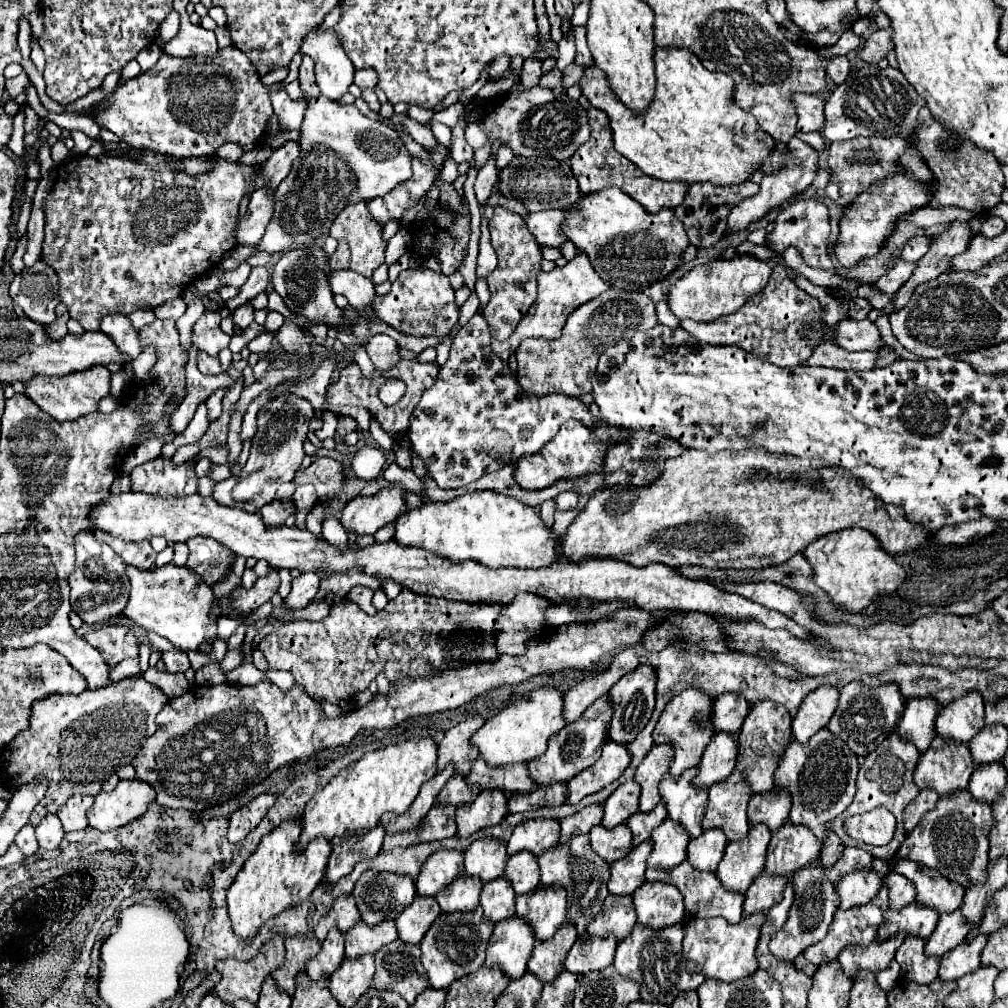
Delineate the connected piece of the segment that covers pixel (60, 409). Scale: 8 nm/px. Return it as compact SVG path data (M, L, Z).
M104 365L90 367L86 371L70 373L66 377L34 377L24 383L24 395L32 399L42 411L56 421L74 421L80 415L98 411L98 401L110 393L110 371Z

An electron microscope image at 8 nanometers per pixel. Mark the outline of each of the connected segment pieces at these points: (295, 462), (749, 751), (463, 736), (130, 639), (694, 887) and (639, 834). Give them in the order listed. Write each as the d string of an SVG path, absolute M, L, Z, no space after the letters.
M280 395L276 401L272 401L272 407L268 413L262 413L258 415L258 433L254 435L254 443L252 443L252 449L250 449L250 457L248 457L248 463L246 467L242 469L242 475L248 475L248 473L254 473L254 471L264 471L266 479L264 479L264 487L262 491L246 501L246 503L236 503L232 501L232 487L236 485L236 479L226 479L222 483L216 485L212 497L222 503L222 505L228 505L228 507L240 507L244 511L250 511L250 513L256 513L260 511L262 505L270 503L276 495L276 487L280 483L286 483L286 481L292 481L302 459L304 459L304 439L308 435L308 425L310 425L310 419L314 417L312 413L312 405L302 399L302 397L296 397L296 395Z
M768 699L762 703L752 705L740 733L740 753L736 761L736 769L742 771L750 783L752 793L766 793L774 787L774 771L782 759L784 749L792 741L792 717L786 707L778 703L770 703Z
M472 715L446 731L444 739L438 743L438 771L448 763L454 763L458 775L470 773L470 767L478 757L478 749L470 743L470 737L484 725L484 721L482 715Z
M104 625L98 627L98 631L88 633L84 639L100 653L104 653L104 661L108 661L110 667L118 665L122 659L138 657L138 643L128 627Z
M688 861L680 863L680 867L674 867L674 869L648 867L646 881L662 881L662 883L670 883L670 885L678 887L678 891L684 895L684 907L686 907L688 915L694 919L698 919L698 917L724 917L728 923L738 923L742 919L744 895L738 895L734 891L726 891L726 887L722 887L716 873L698 871Z
M660 801L658 807L654 807L654 811L650 811L650 813L642 813L642 811L634 813L634 815L628 819L628 823L626 823L626 825L630 827L632 835L634 835L632 845L636 847L636 845L640 845L642 841L650 839L650 833L652 833L664 819L666 819L666 805L664 805L662 801Z

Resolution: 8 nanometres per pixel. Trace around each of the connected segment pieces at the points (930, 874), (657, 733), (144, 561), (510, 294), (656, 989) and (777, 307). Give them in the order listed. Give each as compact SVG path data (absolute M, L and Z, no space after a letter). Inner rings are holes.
M910 859L898 861L894 871L908 877L914 883L918 891L916 901L920 905L934 907L938 913L950 913L960 907L964 895L964 887L960 883L954 883L944 875L940 875L938 871L928 869Z
M696 687L678 693L674 699L670 699L670 703L666 703L666 707L656 723L656 729L654 729L654 743L656 745L670 743L676 749L676 753L678 753L676 767L680 767L680 769L696 767L698 759L702 757L702 751L708 747L710 739L714 737L716 731L708 723L712 717L712 703L714 701L710 699L710 695L696 691ZM680 755L682 755L682 759L680 759Z
M92 531L94 537L98 541L104 541L108 543L122 559L126 565L134 565L138 567L140 571L146 571L154 565L156 561L156 553L152 549L152 545L148 541L142 541L142 543L128 543L124 539L118 539L118 537L112 537L112 535L106 535L106 531Z
M496 207L490 219L490 241L498 257L498 267L486 277L492 297L490 303L484 307L484 317L490 323L492 337L506 341L518 327L522 315L526 315L526 311L536 299L536 277L540 273L542 255L540 255L540 245L526 229L524 219L502 207Z
M636 923L632 933L622 939L616 947L614 967L626 979L632 979L640 985L640 995L644 1001L670 1005L682 991L698 989L706 979L702 973L690 973L686 967L686 959L682 955L682 939L684 939L684 925L676 923L664 929L650 929Z
M772 265L772 277L768 281L768 285L758 293L754 295L754 299L748 299L734 315L724 315L722 319L714 319L710 323L696 323L692 319L682 319L680 321L680 327L690 331L696 339L700 341L706 341L706 343L714 343L714 345L736 345L736 347L742 347L744 351L750 351L752 355L758 355L760 359L766 359L770 363L774 363L776 367L798 367L802 361L806 361L814 347L818 343L822 343L822 307L820 303L810 297L808 293L800 291L790 279L788 279L788 267L784 265Z

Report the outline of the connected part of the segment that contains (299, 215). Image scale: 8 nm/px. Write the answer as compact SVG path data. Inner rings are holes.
M292 81L286 87L286 93L290 99L304 99L306 101L306 113L304 121L300 127L300 157L292 165L288 177L280 183L274 195L274 219L270 221L270 227L266 229L262 241L256 245L256 249L266 251L266 253L282 253L282 251L292 251L300 245L312 245L318 237L328 235L330 223L342 207L358 201L370 201L374 197L390 193L398 183L404 183L410 179L412 169L410 169L410 153L406 151L404 143L400 141L398 133L392 131L390 127L370 121L364 117L354 105L338 105L326 97L306 97L304 91L300 89L298 81Z

